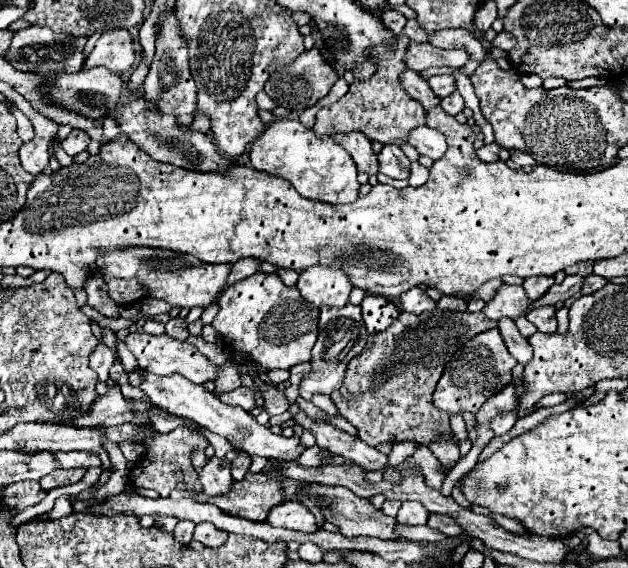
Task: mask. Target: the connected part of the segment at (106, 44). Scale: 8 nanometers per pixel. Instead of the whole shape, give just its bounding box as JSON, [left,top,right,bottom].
[83,29,135,75]

